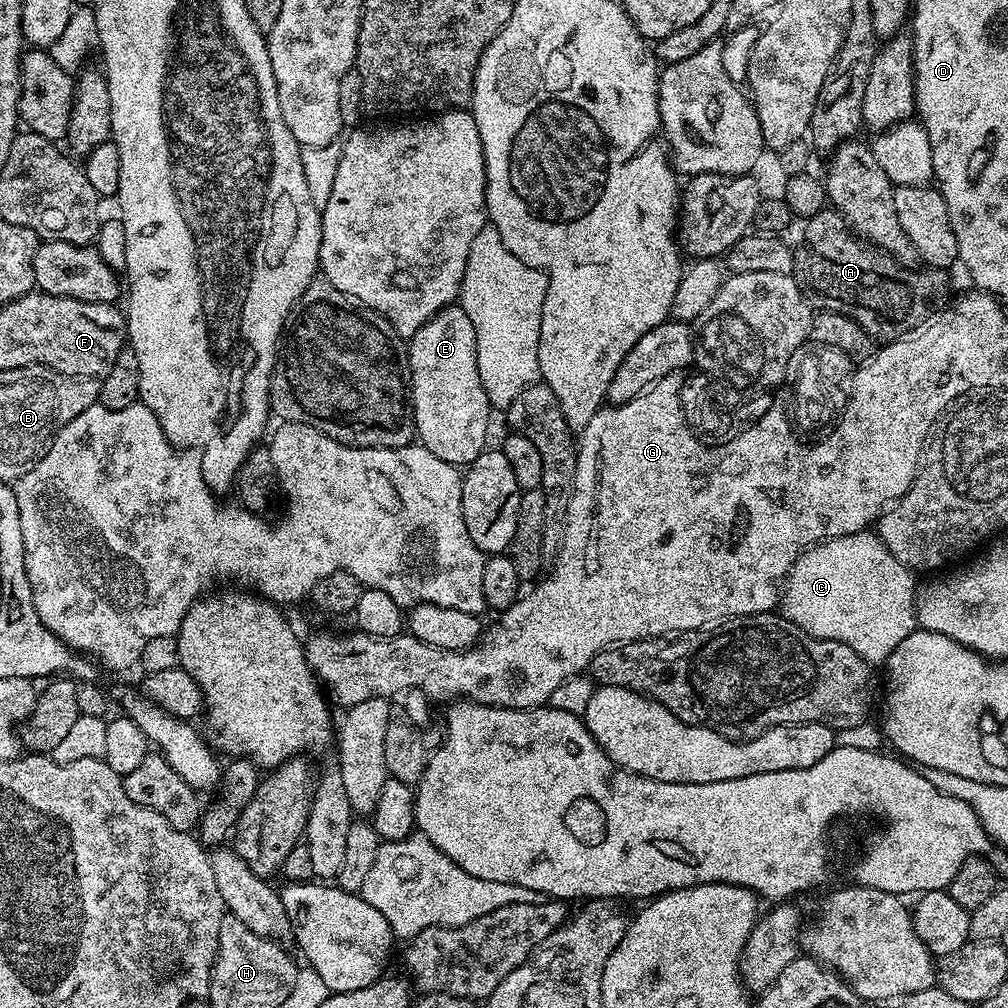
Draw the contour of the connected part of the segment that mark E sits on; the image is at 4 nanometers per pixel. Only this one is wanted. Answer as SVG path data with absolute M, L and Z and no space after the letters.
M453 302L430 322L422 325L406 344L408 350L408 371L410 373L410 395L412 413L416 419L416 436L430 454L438 454L442 462L450 462L457 466L467 466L480 457L485 451L488 440L488 419L494 415L494 409L488 403L488 395L482 386L482 378L478 374L478 358L476 357L476 335L474 322L466 314L459 303Z

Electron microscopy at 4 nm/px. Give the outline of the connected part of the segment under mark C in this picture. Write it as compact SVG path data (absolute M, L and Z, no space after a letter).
M865 530L839 536L833 540L822 540L819 544L813 544L812 547L805 548L800 553L800 557L793 562L792 569L789 570L782 584L782 614L791 624L806 630L806 634L810 634L819 640L842 642L846 646L850 646L850 650L857 652L866 663L873 666L883 665L890 658L894 646L898 646L898 642L902 642L902 638L906 638L912 632L915 632L918 627L916 623L916 590L918 580L915 580L912 576L915 576L913 569L907 568L902 562L898 562L898 558L894 558L894 554L890 554L890 550L886 550L886 546L880 541L879 535L875 531Z

